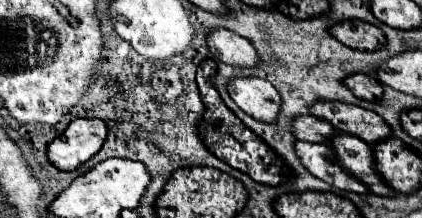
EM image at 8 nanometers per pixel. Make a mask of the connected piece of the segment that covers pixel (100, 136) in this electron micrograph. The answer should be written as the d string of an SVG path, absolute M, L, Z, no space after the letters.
M74 119L68 129L48 145L48 159L64 171L74 171L94 157L106 141L102 119Z

